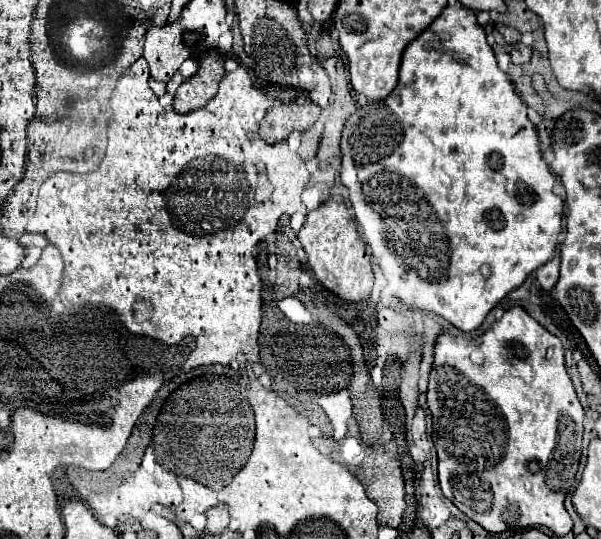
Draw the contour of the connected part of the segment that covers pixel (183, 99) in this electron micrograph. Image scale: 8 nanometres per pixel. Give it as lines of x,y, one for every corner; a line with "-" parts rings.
208,53
200,65
196,75
184,81
174,97
176,113
190,113
194,109
202,109
218,91
218,83
224,77
224,57
220,53

